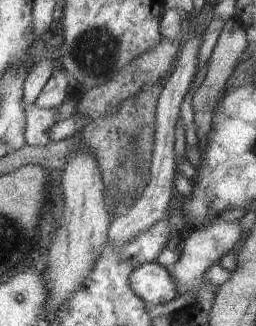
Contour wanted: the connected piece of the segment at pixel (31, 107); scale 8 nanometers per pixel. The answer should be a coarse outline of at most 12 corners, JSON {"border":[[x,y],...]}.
{"border":[[25,104],[26,144],[43,147],[52,141],[48,129],[57,108]]}

